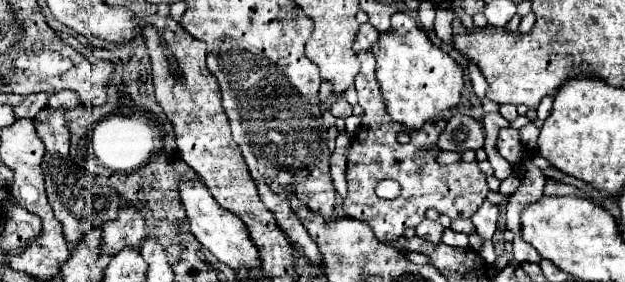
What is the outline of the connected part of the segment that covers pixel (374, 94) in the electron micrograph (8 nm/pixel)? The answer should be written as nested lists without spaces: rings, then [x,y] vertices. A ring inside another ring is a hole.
[[[371,51],[357,53],[357,57],[361,61],[361,71],[355,77],[355,89],[359,95],[359,105],[365,113],[361,119],[361,129],[349,149],[349,195],[343,201],[343,211],[349,217],[367,223],[373,229],[375,237],[383,243],[395,243],[405,227],[417,227],[425,219],[425,211],[429,207],[435,207],[439,213],[445,213],[451,219],[469,219],[489,193],[485,173],[481,173],[477,161],[459,161],[453,165],[439,165],[435,161],[439,153],[437,137],[445,127],[443,119],[429,119],[427,133],[415,131],[415,137],[407,145],[401,145],[397,141],[397,131],[401,131],[403,127],[399,123],[393,123],[393,119],[385,111],[385,103],[375,77],[375,57]],[[383,179],[395,179],[401,185],[401,195],[397,199],[387,201],[375,195],[375,185]]]

